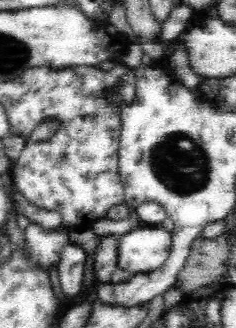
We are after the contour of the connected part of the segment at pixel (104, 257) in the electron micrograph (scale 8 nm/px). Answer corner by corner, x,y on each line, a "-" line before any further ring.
113,234
101,237
92,256
94,257
93,271
96,280
116,284
124,282
131,274
124,272
117,263
118,237

